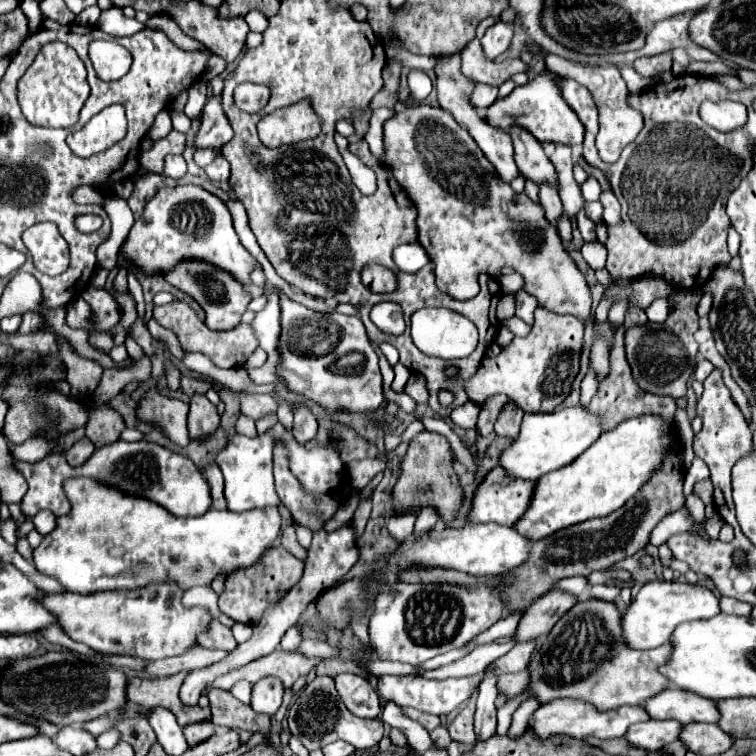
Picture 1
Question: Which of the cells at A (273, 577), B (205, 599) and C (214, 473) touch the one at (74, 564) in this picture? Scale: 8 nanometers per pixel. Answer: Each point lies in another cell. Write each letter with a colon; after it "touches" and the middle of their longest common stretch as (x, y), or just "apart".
A: touches (250, 566)
B: touches (196, 586)
C: touches (219, 509)

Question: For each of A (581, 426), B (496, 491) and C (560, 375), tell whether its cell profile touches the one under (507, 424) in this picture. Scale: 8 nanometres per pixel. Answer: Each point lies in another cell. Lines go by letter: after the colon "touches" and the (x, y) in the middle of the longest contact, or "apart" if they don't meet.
A: touches (520, 427)
B: apart
C: touches (517, 405)

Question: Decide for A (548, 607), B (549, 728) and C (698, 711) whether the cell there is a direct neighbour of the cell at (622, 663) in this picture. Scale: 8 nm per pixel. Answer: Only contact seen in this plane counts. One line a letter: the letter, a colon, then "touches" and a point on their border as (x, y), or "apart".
A: touches (559, 619)
B: touches (592, 703)
C: touches (655, 694)

